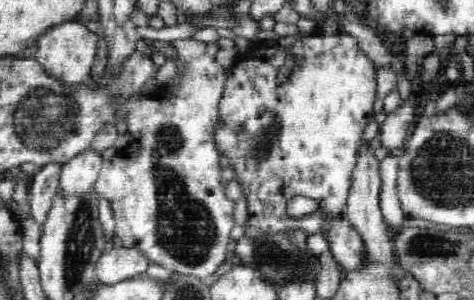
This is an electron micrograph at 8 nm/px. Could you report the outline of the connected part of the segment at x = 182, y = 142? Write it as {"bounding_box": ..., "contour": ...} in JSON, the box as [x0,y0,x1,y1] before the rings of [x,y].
{"bounding_box":[93,39,235,281],"contour":[[[178,39],[174,44],[174,52],[178,54],[178,72],[174,72],[174,80],[170,80],[170,84],[162,84],[153,94],[146,97],[134,95],[122,106],[122,112],[134,110],[134,116],[130,116],[128,120],[128,130],[131,134],[131,140],[128,147],[117,148],[115,157],[111,160],[102,159],[102,168],[95,182],[93,191],[100,198],[106,199],[111,204],[111,211],[116,221],[115,234],[122,240],[122,244],[126,248],[138,249],[142,254],[146,255],[151,262],[159,264],[169,272],[179,272],[188,276],[196,276],[200,279],[209,281],[216,274],[216,270],[231,257],[231,247],[233,242],[230,238],[230,230],[234,228],[234,210],[235,201],[226,195],[226,182],[222,182],[222,168],[220,167],[220,155],[218,155],[218,147],[215,144],[215,130],[219,126],[219,105],[225,92],[225,85],[228,74],[231,70],[222,68],[214,56],[220,47],[217,42],[200,42],[194,39]]]}

